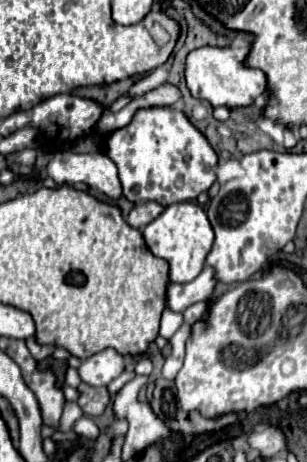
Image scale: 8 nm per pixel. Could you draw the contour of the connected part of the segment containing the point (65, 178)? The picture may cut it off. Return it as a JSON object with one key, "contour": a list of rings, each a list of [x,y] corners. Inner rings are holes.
{"contour":[[[60,151],[48,163],[46,171],[56,183],[86,183],[112,201],[118,201],[122,197],[118,169],[114,161],[104,153]]]}

